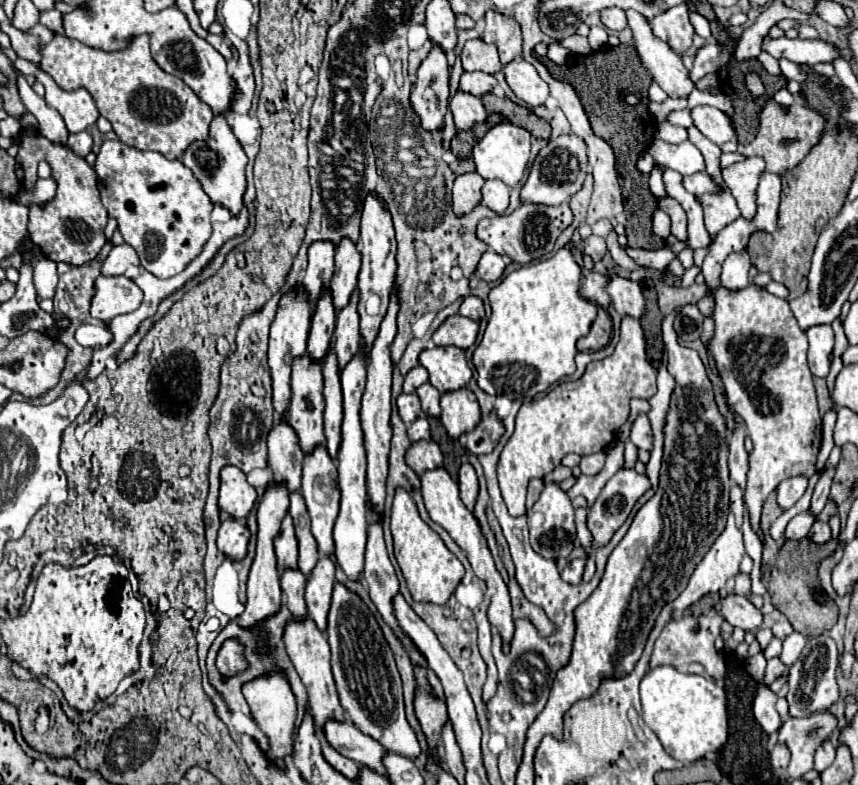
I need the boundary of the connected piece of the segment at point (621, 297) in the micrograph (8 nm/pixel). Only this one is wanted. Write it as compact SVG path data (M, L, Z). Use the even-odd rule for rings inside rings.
M610 271L606 273L608 283L606 283L606 293L612 299L614 309L620 315L630 315L640 319L642 311L644 311L644 297L642 297L642 289L636 281L624 279L618 273Z

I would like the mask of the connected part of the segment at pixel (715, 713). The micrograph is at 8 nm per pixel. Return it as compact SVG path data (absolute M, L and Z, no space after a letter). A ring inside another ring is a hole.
M664 665L646 673L640 683L644 721L660 739L664 751L682 763L694 763L706 753L717 752L728 739L726 695L714 681L702 675L680 673Z

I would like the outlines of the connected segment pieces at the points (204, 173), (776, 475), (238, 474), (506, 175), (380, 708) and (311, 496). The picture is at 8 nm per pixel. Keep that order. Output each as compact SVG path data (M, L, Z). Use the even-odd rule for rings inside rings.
M214 117L210 123L210 137L204 141L192 141L182 155L182 163L192 169L196 179L202 183L204 193L220 205L226 205L234 215L242 209L242 195L246 191L246 163L248 157L232 133L230 125L226 123L226 117Z
M750 283L742 289L720 285L712 289L712 295L714 333L706 347L718 365L728 401L744 419L754 443L744 501L754 533L764 539L760 513L766 497L786 477L812 477L816 473L822 423L812 373L806 363L808 339L806 333L798 329L788 301L774 297L760 285Z
M226 465L220 473L218 507L230 517L246 517L256 503L256 489L246 481L246 475L234 465Z
M498 123L494 125L486 135L484 139L480 139L476 145L474 145L474 165L476 165L476 173L484 179L500 179L504 181L508 187L514 187L520 179L522 179L522 173L528 165L528 157L530 157L530 139L532 135L522 129L522 127L516 127L512 123Z
M338 583L334 585L334 593L332 593L332 605L328 611L328 627L326 627L326 635L328 635L328 643L330 643L330 651L332 651L332 675L336 681L336 689L338 689L338 697L340 697L340 705L346 709L348 719L366 735L370 735L372 739L376 739L384 749L392 751L392 753L400 753L400 755L408 755L410 759L416 757L420 753L420 745L418 739L412 731L412 727L406 721L404 715L404 699L402 699L402 681L394 663L394 655L382 635L382 629L376 621L376 617L370 613L370 609L364 605L364 601L352 593L346 585Z
M318 445L314 453L306 453L304 461L304 477L302 477L302 497L306 501L310 519L312 519L312 535L316 537L318 551L322 555L330 555L334 551L334 541L332 541L332 527L338 517L338 501L340 501L340 489L338 489L338 477L336 477L336 463L326 453L324 445Z

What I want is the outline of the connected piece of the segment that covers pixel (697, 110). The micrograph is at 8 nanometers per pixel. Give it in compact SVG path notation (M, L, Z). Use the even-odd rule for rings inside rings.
M698 105L692 111L692 119L694 119L694 125L716 145L736 139L736 133L730 125L730 117L726 113L722 113L720 109L714 109L708 105Z

